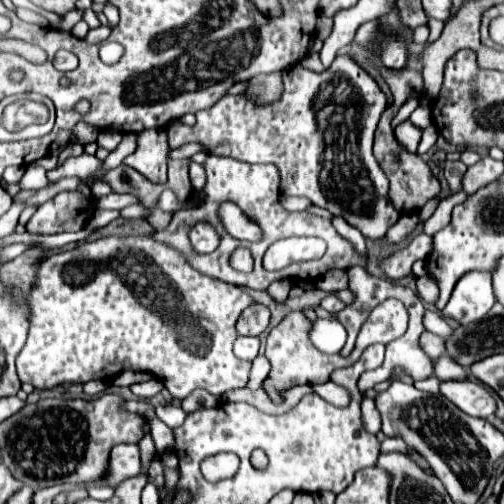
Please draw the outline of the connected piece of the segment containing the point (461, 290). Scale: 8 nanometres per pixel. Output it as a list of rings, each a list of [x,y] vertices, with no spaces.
[[[468,272],[454,286],[442,316],[458,324],[472,324],[482,320],[494,306],[494,288],[490,272]]]

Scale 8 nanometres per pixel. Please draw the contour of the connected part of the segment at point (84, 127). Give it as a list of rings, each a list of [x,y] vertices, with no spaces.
[[[76,124],[74,136],[76,136],[76,140],[78,140],[80,144],[88,144],[88,142],[94,142],[94,140],[96,140],[98,132],[96,132],[96,128],[92,128],[92,126],[88,128],[88,124]]]

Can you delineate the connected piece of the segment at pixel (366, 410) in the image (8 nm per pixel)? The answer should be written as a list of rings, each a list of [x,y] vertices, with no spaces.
[[[368,396],[362,398],[362,420],[364,420],[364,428],[368,432],[376,434],[380,430],[380,412],[378,412],[374,400]]]

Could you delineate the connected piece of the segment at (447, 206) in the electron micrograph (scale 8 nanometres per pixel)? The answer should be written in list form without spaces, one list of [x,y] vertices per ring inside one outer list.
[[[458,192],[458,194],[454,194],[452,198],[448,198],[448,200],[442,200],[440,204],[438,204],[438,208],[434,210],[434,214],[428,218],[428,222],[424,224],[426,228],[424,228],[424,232],[428,234],[428,236],[432,236],[434,232],[438,232],[438,230],[442,230],[448,222],[450,222],[450,212],[452,212],[452,208],[456,206],[456,204],[460,204],[462,200],[466,200],[466,192]]]

